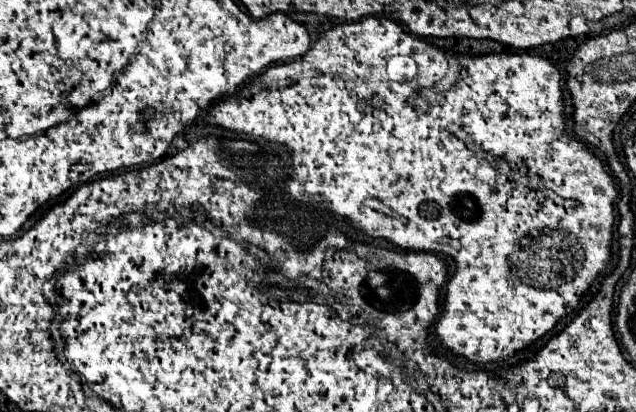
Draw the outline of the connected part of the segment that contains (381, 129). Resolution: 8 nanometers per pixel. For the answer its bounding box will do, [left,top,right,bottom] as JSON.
[207,17,617,365]

